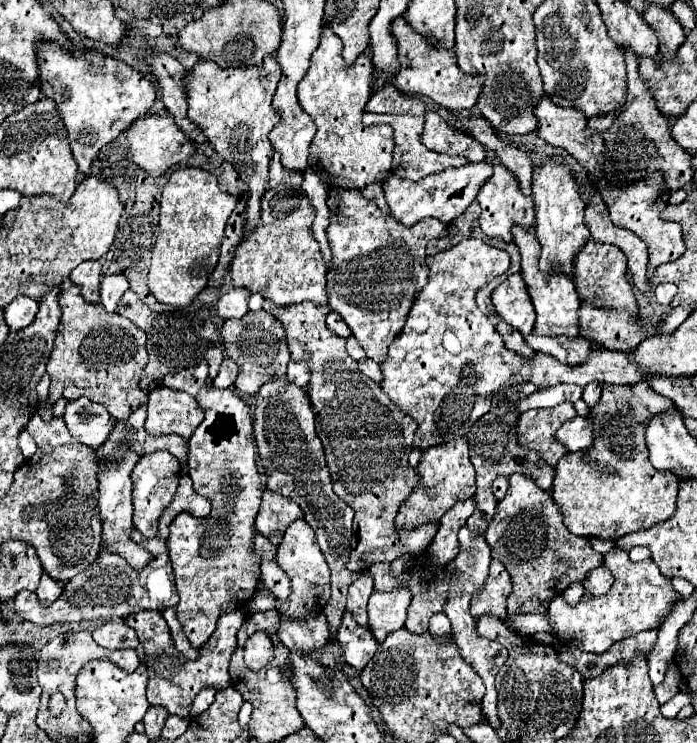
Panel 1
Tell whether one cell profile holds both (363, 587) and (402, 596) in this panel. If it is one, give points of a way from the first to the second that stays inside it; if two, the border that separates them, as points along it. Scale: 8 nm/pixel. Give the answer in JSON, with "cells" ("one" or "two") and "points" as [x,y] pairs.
{"cells":"two","points":[[369,628],[367,605],[369,597],[371,596],[371,593],[373,593],[374,590]]}

